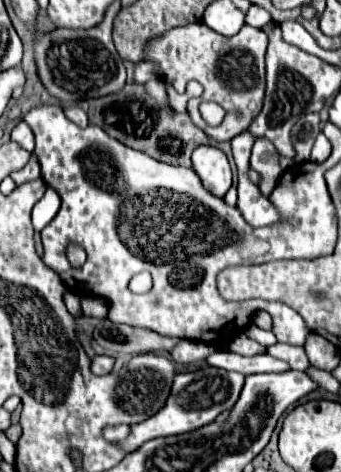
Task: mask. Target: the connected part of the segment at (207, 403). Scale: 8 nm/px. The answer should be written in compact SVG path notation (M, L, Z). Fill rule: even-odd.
M205 366L195 372L177 374L173 380L171 396L167 398L167 404L163 406L163 410L159 410L153 418L147 418L145 422L131 426L131 436L125 442L119 442L119 446L125 452L133 452L135 448L139 448L147 440L153 440L159 436L185 434L185 432L193 432L201 426L211 424L221 412L233 408L233 404L237 402L237 398L241 394L243 382L245 382L243 374L227 372L227 370L213 368L213 366Z

